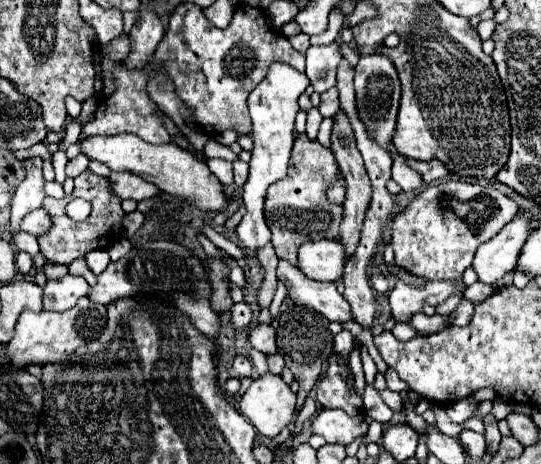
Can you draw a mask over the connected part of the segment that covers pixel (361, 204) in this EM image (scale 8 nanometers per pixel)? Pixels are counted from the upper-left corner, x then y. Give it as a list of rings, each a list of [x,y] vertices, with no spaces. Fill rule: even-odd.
[[[339,110],[335,116],[333,116],[333,128],[331,128],[331,150],[337,158],[337,164],[343,172],[343,178],[347,182],[347,196],[345,196],[345,202],[343,202],[343,208],[345,208],[345,216],[343,216],[343,222],[341,222],[341,244],[345,244],[345,252],[347,252],[347,258],[355,252],[355,246],[359,242],[359,234],[361,234],[361,224],[363,224],[363,216],[367,212],[367,206],[369,206],[369,200],[371,200],[371,184],[369,184],[369,176],[367,176],[367,170],[363,166],[363,158],[361,158],[361,152],[357,150],[357,144],[355,144],[355,134],[353,134],[353,128],[351,128],[351,122],[349,122],[349,116]]]

